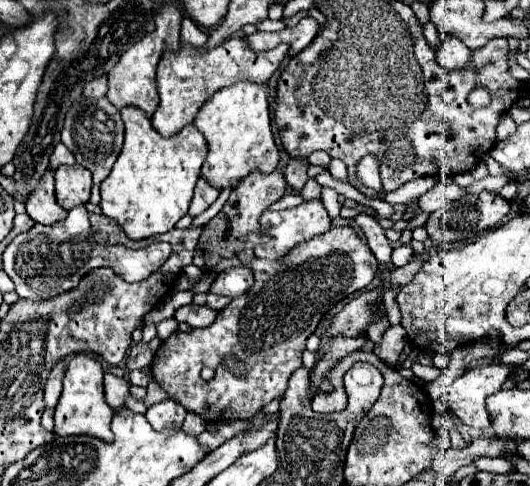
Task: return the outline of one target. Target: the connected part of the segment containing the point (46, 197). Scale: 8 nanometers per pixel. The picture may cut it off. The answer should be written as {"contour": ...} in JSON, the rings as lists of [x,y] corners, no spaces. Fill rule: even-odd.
{"contour":[[[51,169],[45,173],[45,177],[41,179],[41,185],[37,185],[37,189],[33,191],[33,197],[29,197],[25,207],[27,207],[27,215],[41,225],[53,225],[67,217],[67,211],[61,209],[61,205],[57,205],[55,201]]]}

